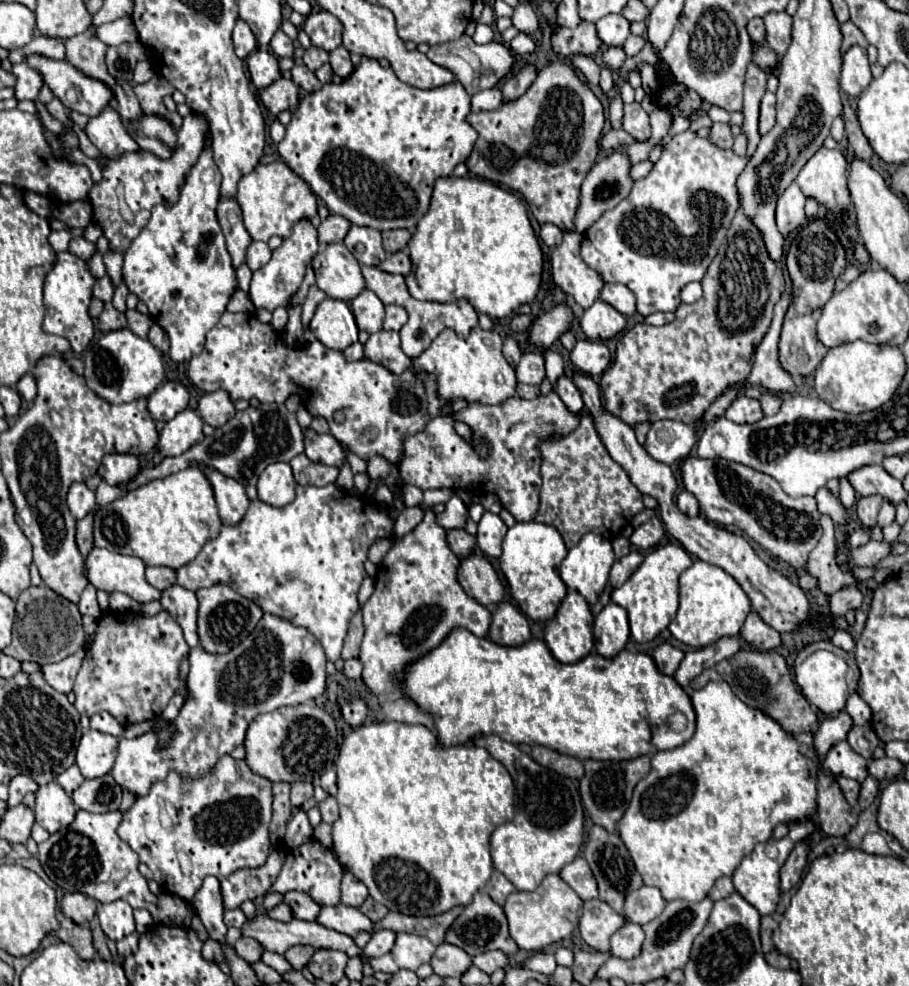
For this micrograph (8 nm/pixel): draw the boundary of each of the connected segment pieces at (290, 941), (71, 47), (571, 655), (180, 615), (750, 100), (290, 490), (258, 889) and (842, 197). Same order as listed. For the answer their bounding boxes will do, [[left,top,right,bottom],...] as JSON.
[[242,914,362,956],[66,26,114,88],[544,590,594,664],[160,584,199,648],[742,62,770,158],[258,462,296,506],[222,850,284,908],[796,148,850,218]]

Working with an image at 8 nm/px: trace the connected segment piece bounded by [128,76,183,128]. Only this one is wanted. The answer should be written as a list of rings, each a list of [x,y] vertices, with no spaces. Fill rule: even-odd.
[[[154,76],[148,84],[138,85],[132,80],[129,80],[128,84],[132,86],[144,110],[150,110],[150,112],[156,112],[156,114],[168,118],[168,120],[174,124],[174,128],[180,128],[180,126],[182,126],[182,116],[180,116],[178,112],[168,112],[168,110],[164,108],[164,104],[162,104],[162,98],[164,98],[166,94],[172,94],[172,92],[174,92],[174,86],[172,86],[168,80],[164,80],[164,78],[160,78],[160,76]]]

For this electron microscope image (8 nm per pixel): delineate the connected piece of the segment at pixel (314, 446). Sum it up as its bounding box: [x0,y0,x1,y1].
[304,430,346,468]

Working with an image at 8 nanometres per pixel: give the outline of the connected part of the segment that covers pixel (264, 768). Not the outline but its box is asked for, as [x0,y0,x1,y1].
[246,702,338,782]

